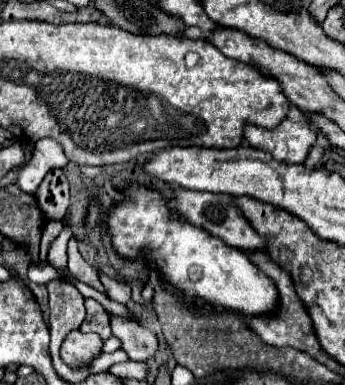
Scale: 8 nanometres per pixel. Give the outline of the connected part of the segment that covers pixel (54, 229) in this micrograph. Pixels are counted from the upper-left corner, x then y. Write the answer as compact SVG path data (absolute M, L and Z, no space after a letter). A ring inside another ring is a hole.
M51 220L46 222L44 230L42 232L41 242L40 242L40 259L47 259L48 251L53 240L59 235L63 228L62 221Z

